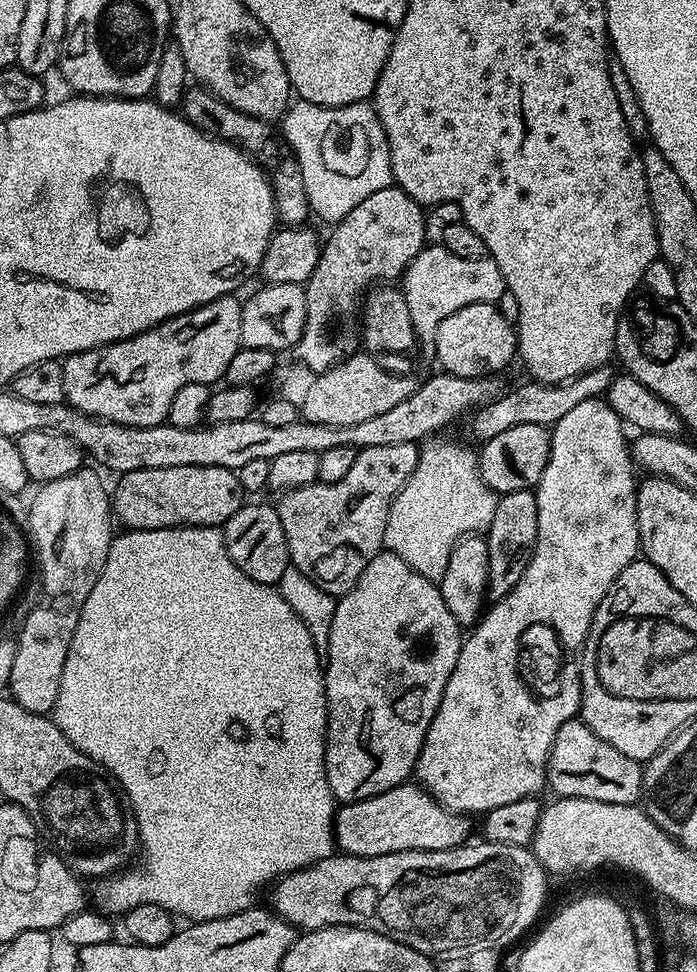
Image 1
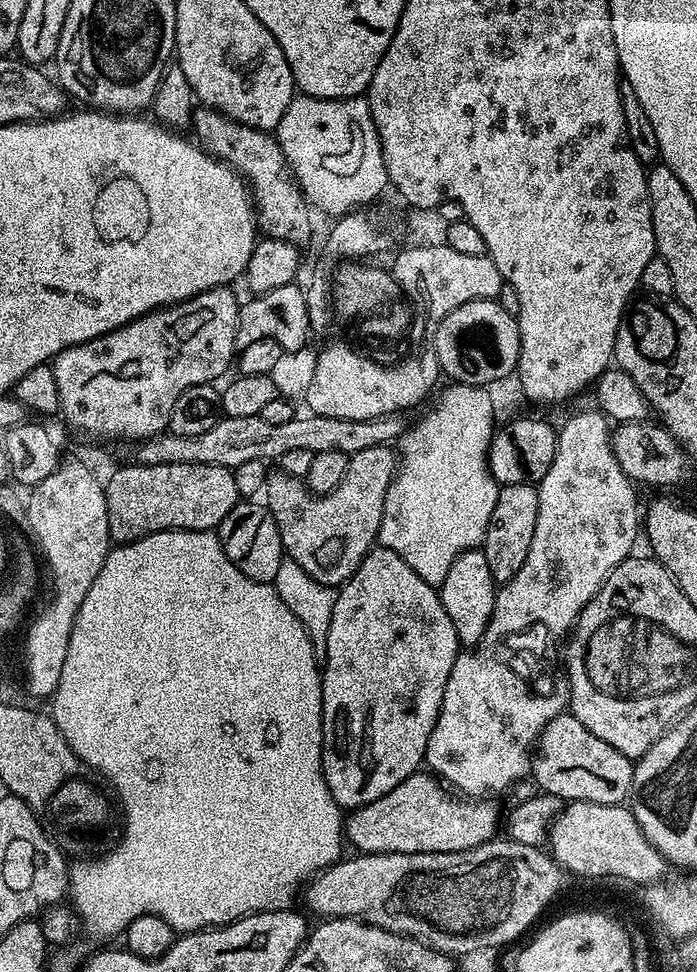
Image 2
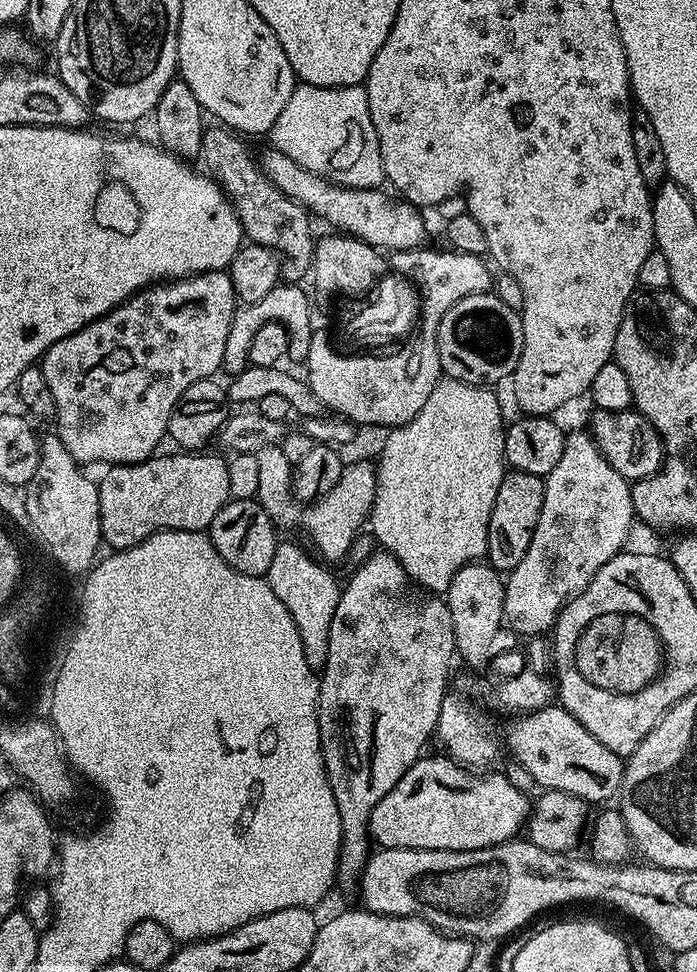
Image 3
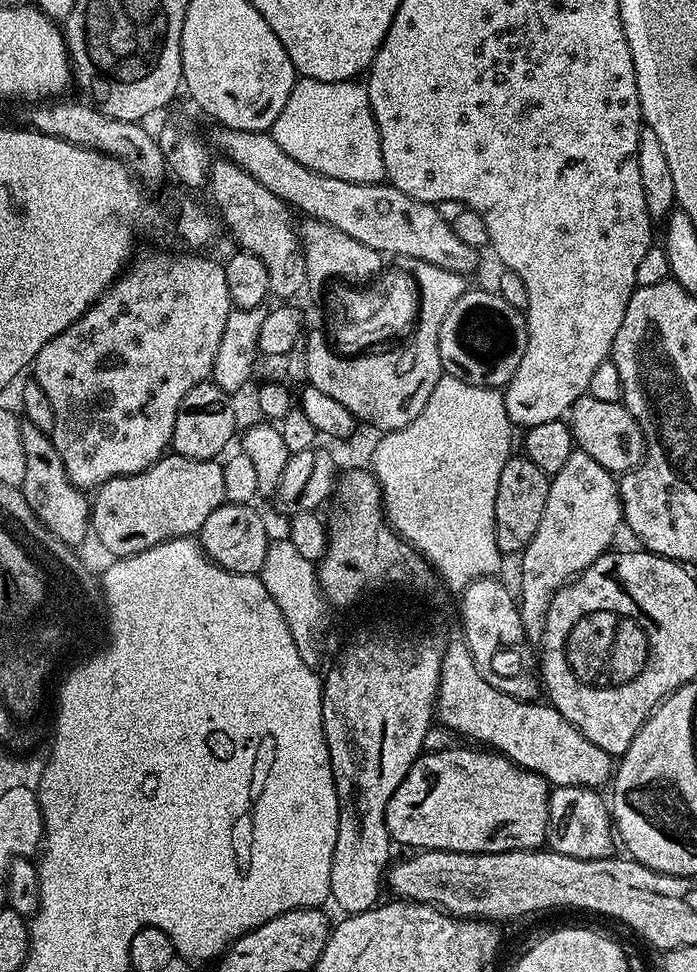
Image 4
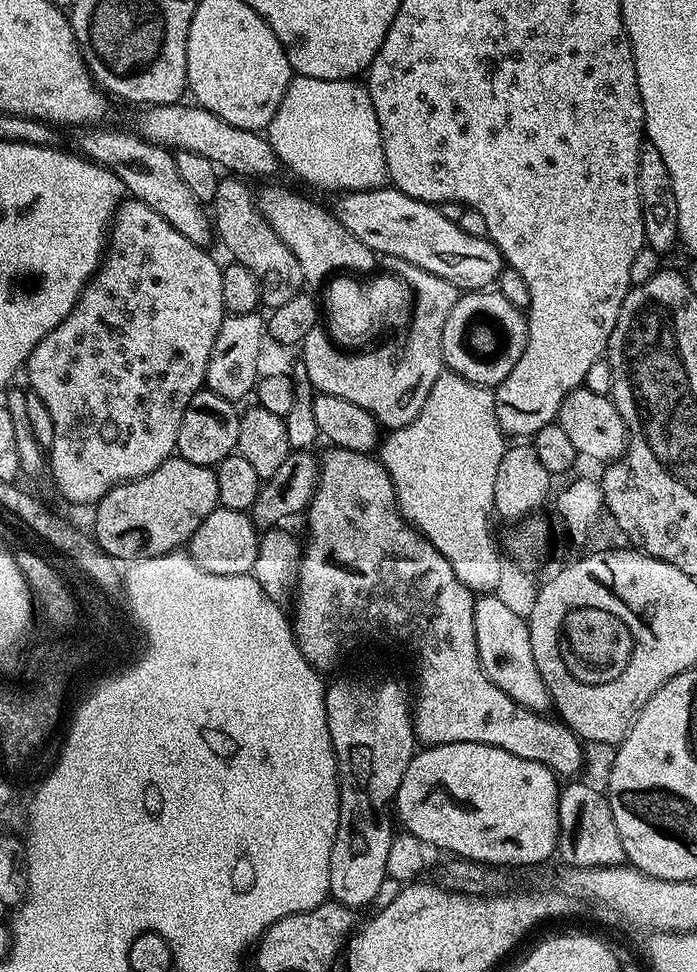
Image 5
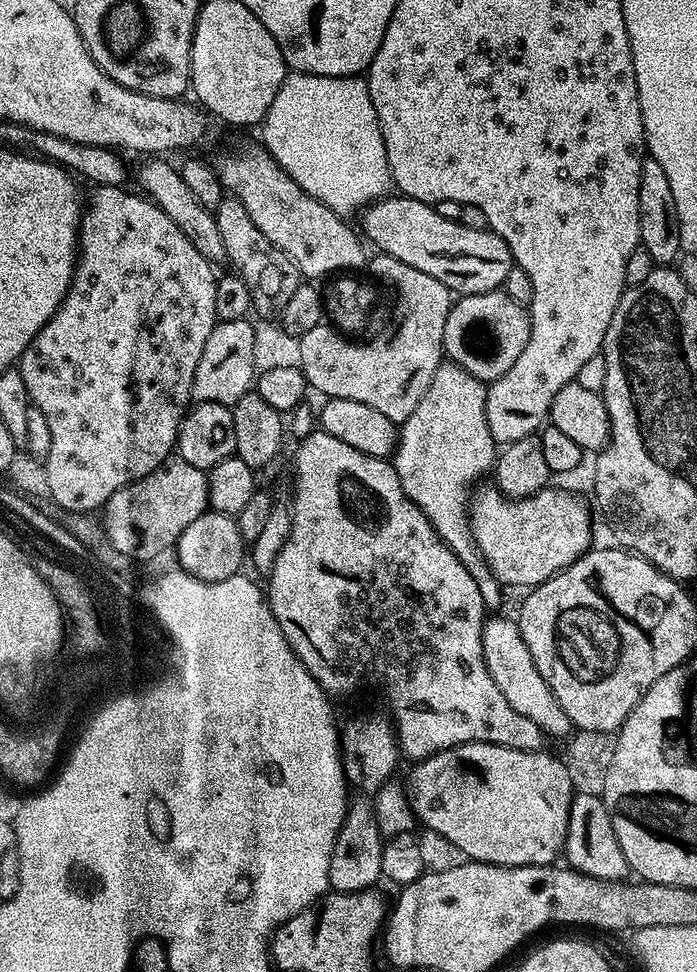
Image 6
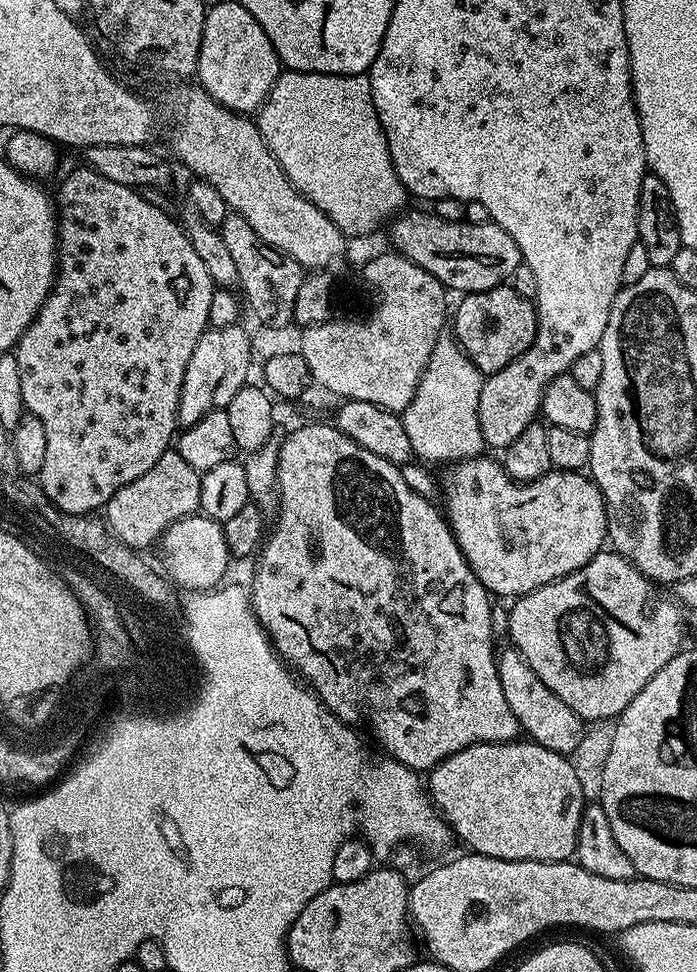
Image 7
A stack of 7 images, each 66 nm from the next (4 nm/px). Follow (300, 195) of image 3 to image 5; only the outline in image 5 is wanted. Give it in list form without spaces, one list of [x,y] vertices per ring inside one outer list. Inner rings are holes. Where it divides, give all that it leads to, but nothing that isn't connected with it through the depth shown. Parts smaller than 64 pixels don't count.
[[[177,102],[174,104],[158,104],[148,106],[143,109],[144,112],[140,116],[139,135],[145,140],[160,144],[169,150],[179,150],[182,152],[193,152],[194,154],[202,154],[202,158],[210,158],[210,162],[216,165],[217,169],[225,170],[229,168],[229,173],[235,174],[240,178],[249,178],[248,176],[268,176],[264,178],[272,178],[276,171],[281,171],[282,165],[279,158],[274,154],[274,150],[270,146],[267,135],[261,134],[259,131],[251,128],[239,128],[238,126],[230,126],[230,122],[226,122],[222,118],[218,118],[218,114],[210,114],[210,110],[199,106],[193,106],[191,103]],[[367,188],[357,192],[346,192],[335,197],[334,215],[340,219],[342,226],[354,234],[360,241],[381,257],[397,256],[406,262],[414,262],[414,266],[422,266],[422,270],[430,270],[430,274],[438,274],[438,278],[446,278],[458,290],[484,290],[488,284],[497,279],[500,271],[506,267],[504,255],[496,249],[495,244],[487,238],[474,238],[460,229],[459,224],[450,222],[450,218],[442,218],[439,207],[427,204],[418,198],[410,198],[397,188]]]

